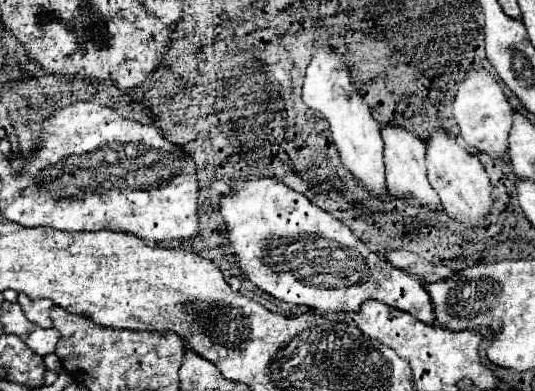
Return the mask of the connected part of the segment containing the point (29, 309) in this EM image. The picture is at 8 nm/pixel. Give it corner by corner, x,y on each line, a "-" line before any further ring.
19,294
17,302
21,304
21,308
23,308
23,312
25,312
25,316
29,320
33,320
35,324
39,324
43,328
51,328
53,326
51,318
49,318
49,306
51,306
49,300
35,302
35,300
29,300
25,294

